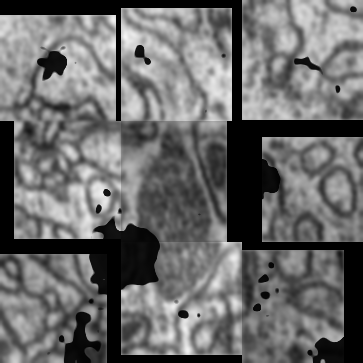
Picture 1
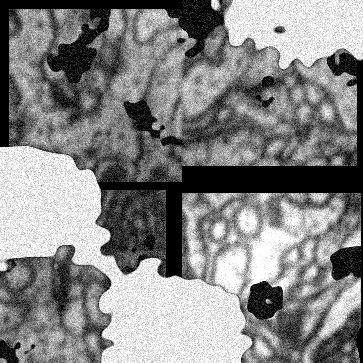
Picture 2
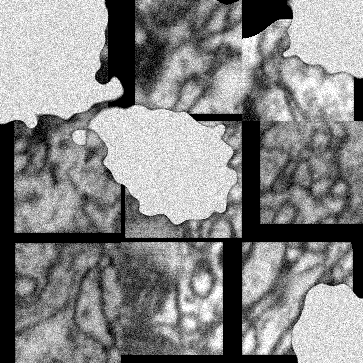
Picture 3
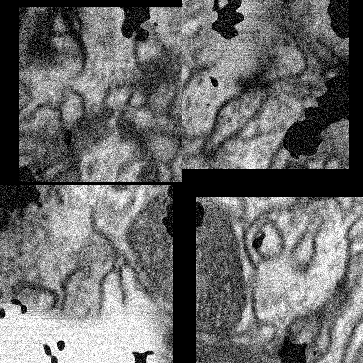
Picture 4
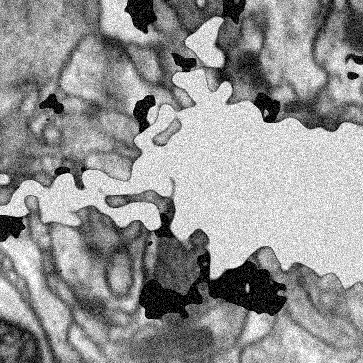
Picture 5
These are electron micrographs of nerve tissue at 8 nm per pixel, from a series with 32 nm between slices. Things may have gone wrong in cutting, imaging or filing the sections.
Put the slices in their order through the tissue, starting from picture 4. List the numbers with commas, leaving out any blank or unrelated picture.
4, 3, 5, 2, 1

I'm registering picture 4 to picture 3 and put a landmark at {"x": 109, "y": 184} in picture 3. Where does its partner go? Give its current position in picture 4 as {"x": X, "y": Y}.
{"x": 116, "y": 197}

